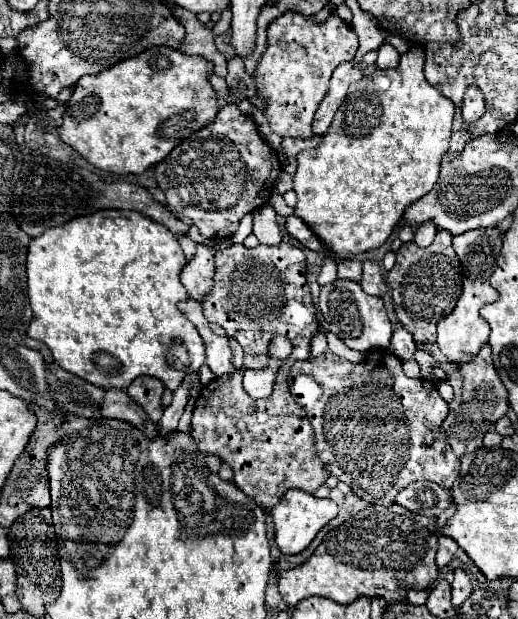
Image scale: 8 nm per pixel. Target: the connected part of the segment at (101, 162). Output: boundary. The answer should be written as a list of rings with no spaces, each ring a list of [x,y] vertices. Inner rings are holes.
[[[157,46],[129,58],[127,62],[117,62],[95,76],[83,76],[75,84],[67,102],[61,140],[73,146],[95,168],[115,174],[143,174],[147,168],[161,162],[183,138],[215,120],[219,102],[213,86],[209,84],[213,68],[213,62],[203,56],[185,56],[169,46]]]

